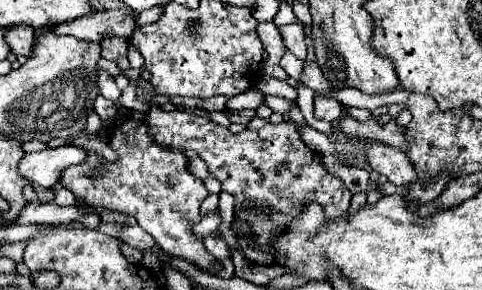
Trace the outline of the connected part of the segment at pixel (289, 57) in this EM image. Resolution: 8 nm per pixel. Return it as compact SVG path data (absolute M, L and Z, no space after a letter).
M287 52L287 54L281 58L279 66L281 66L289 76L301 80L301 60L299 60L297 56L293 56L291 52Z

